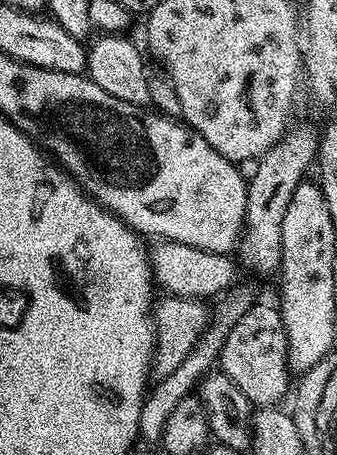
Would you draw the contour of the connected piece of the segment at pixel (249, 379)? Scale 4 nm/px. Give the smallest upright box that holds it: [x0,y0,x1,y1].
[218,303,289,407]

